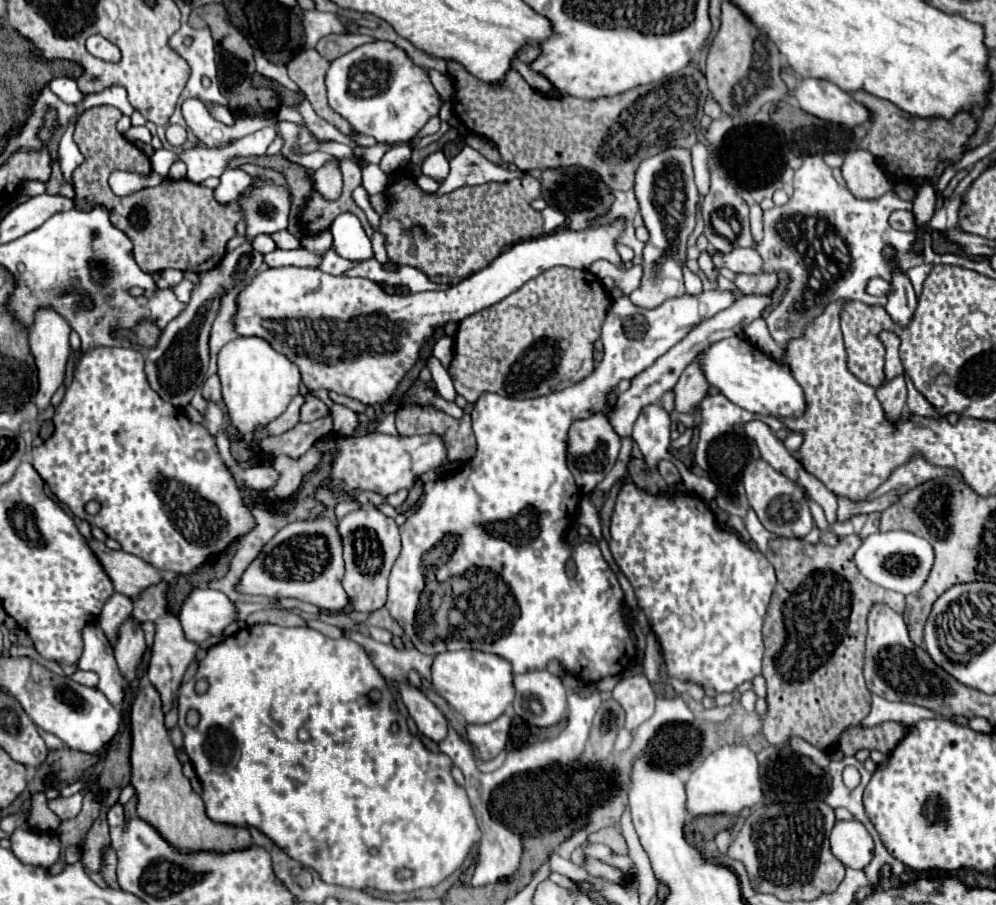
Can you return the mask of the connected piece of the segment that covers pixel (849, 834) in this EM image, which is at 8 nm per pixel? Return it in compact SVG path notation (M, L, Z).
M838 821L830 833L832 853L852 869L864 869L874 853L874 841L860 821Z

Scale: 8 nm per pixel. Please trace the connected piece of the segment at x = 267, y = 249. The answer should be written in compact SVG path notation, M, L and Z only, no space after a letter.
M258 235L254 239L254 249L258 249L262 255L266 255L266 253L272 253L276 249L276 243L270 235Z

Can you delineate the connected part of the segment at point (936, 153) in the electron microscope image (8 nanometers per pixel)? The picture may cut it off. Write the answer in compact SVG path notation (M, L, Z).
M856 91L852 97L872 115L868 133L860 141L860 147L868 149L892 179L940 179L946 167L956 165L964 157L964 147L978 129L972 113L958 113L950 121L918 119L898 109L890 101L878 99L866 91Z

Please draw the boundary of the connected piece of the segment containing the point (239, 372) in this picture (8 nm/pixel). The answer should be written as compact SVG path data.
M240 337L226 343L218 353L218 377L232 423L242 435L250 435L256 425L282 415L300 385L300 369L260 337Z

